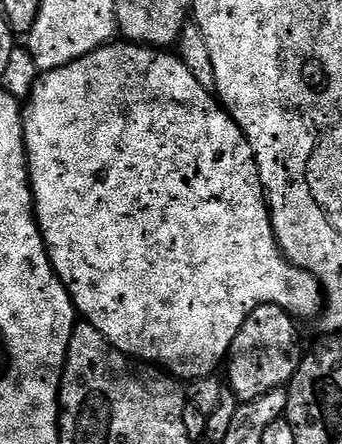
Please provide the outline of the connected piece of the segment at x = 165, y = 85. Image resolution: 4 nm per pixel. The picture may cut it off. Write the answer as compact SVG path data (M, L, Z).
M110 44L108 46L101 46L95 52L83 56L71 64L63 64L54 70L46 70L40 75L41 79L33 86L33 95L29 98L29 106L27 102L27 105L24 107L23 117L25 119L25 154L29 158L29 184L33 187L33 209L37 215L37 227L41 230L41 235L45 241L45 247L49 253L51 264L55 268L59 280L67 288L67 292L73 301L73 307L76 308L78 315L80 315L84 321L90 322L95 328L99 328L99 332L103 332L103 336L113 347L119 352L128 354L129 357L134 360L152 364L172 374L173 377L178 380L208 378L216 375L218 373L217 365L219 365L220 362L222 365L222 363L228 359L229 349L235 340L235 336L239 332L239 328L243 328L247 316L251 316L251 312L257 306L275 305L279 308L283 308L298 319L316 319L323 309L321 281L311 272L300 270L298 266L292 266L292 264L285 259L285 254L279 248L277 237L273 231L271 216L269 215L269 203L265 201L265 189L261 183L259 168L257 167L257 161L253 155L251 144L247 140L247 136L241 131L241 126L235 124L233 117L227 113L225 107L221 105L220 101L214 97L211 91L207 88L203 88L203 84L193 75L189 65L176 53L170 52L165 48L154 48L151 46L142 46L140 44L121 44L125 46L117 45L118 44Z

